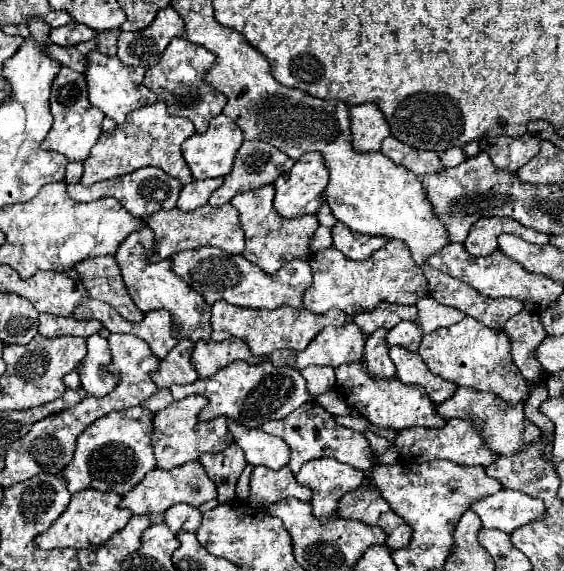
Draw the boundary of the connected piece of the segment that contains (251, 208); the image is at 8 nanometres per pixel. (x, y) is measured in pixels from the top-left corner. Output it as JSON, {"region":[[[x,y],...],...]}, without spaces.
{"region":[[[264,186],[260,190],[252,190],[252,192],[234,196],[230,202],[238,210],[240,226],[246,234],[246,248],[242,250],[242,256],[250,260],[252,264],[256,264],[260,270],[264,270],[268,276],[274,276],[290,260],[296,260],[296,258],[308,260],[312,256],[312,250],[310,250],[312,236],[316,228],[320,226],[314,214],[302,216],[300,226],[290,226],[290,220],[280,216],[274,210],[272,200],[274,200],[274,186]]]}

